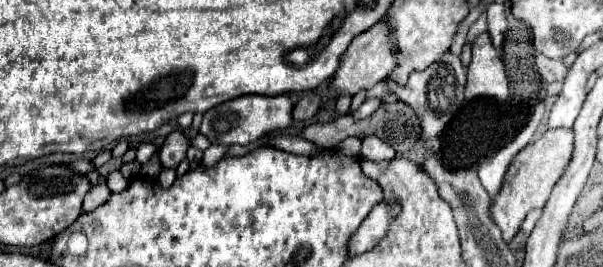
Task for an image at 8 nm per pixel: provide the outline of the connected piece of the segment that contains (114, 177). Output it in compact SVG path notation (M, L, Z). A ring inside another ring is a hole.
M113 170L113 172L109 172L109 174L107 174L105 184L107 184L107 188L109 188L111 192L121 192L121 190L129 184L129 180L125 180L125 178L123 178L123 174L121 174L119 170Z

